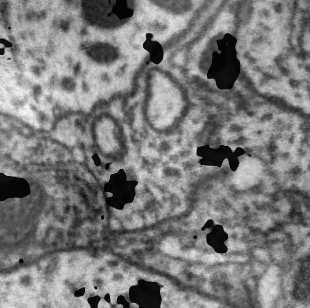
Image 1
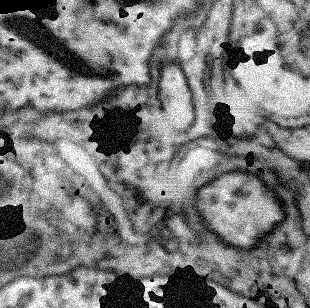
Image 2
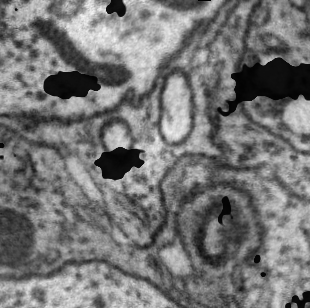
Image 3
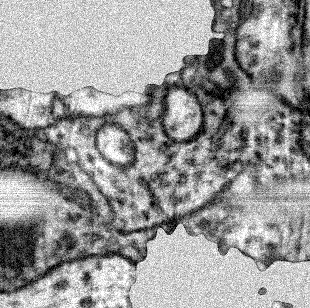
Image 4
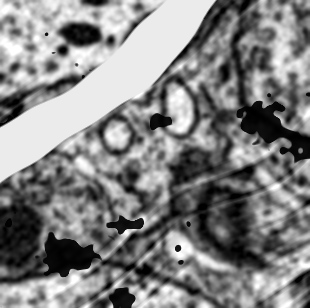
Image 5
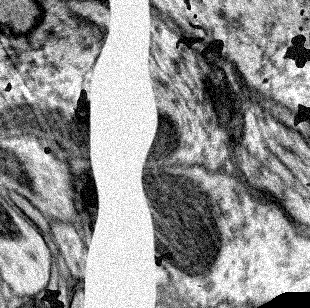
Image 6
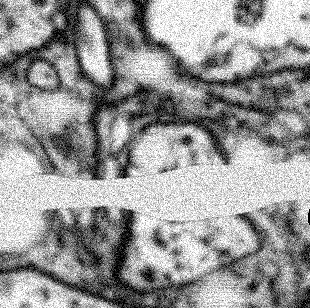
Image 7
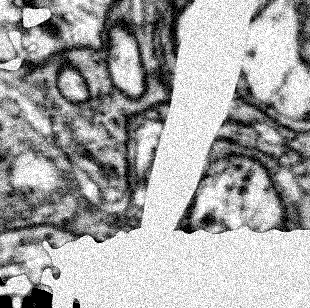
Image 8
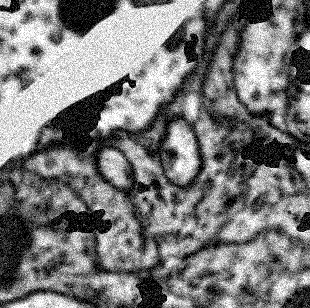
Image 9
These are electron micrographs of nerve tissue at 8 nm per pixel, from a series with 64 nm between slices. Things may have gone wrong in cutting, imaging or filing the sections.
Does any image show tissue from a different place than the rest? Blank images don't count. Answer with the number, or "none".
6

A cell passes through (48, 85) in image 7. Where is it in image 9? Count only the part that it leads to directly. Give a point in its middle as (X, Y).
(114, 166)

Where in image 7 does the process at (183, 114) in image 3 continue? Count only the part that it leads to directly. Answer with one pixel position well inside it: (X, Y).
(92, 45)

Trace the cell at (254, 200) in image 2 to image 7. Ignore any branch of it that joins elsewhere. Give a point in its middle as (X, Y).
(180, 235)

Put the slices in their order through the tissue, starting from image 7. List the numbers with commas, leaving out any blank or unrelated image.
7, 8, 2, 3, 5, 1, 4, 9

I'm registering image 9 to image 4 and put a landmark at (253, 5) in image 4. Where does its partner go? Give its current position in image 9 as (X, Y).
(245, 33)

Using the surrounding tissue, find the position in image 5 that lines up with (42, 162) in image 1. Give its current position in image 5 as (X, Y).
(43, 182)

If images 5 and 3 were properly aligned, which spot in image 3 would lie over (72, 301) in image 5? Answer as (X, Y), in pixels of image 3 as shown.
(75, 304)

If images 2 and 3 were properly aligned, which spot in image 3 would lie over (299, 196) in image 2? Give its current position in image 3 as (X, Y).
(280, 225)

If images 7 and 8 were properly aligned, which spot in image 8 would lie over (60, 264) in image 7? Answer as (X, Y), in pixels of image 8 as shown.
(77, 223)

